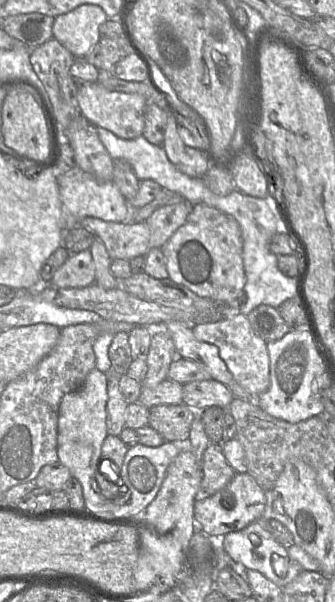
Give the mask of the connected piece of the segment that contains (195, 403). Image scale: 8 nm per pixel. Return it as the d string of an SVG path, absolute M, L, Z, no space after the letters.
M213 379L183 385L182 403L194 411L201 411L211 406L227 410L233 398L235 397L227 386Z

